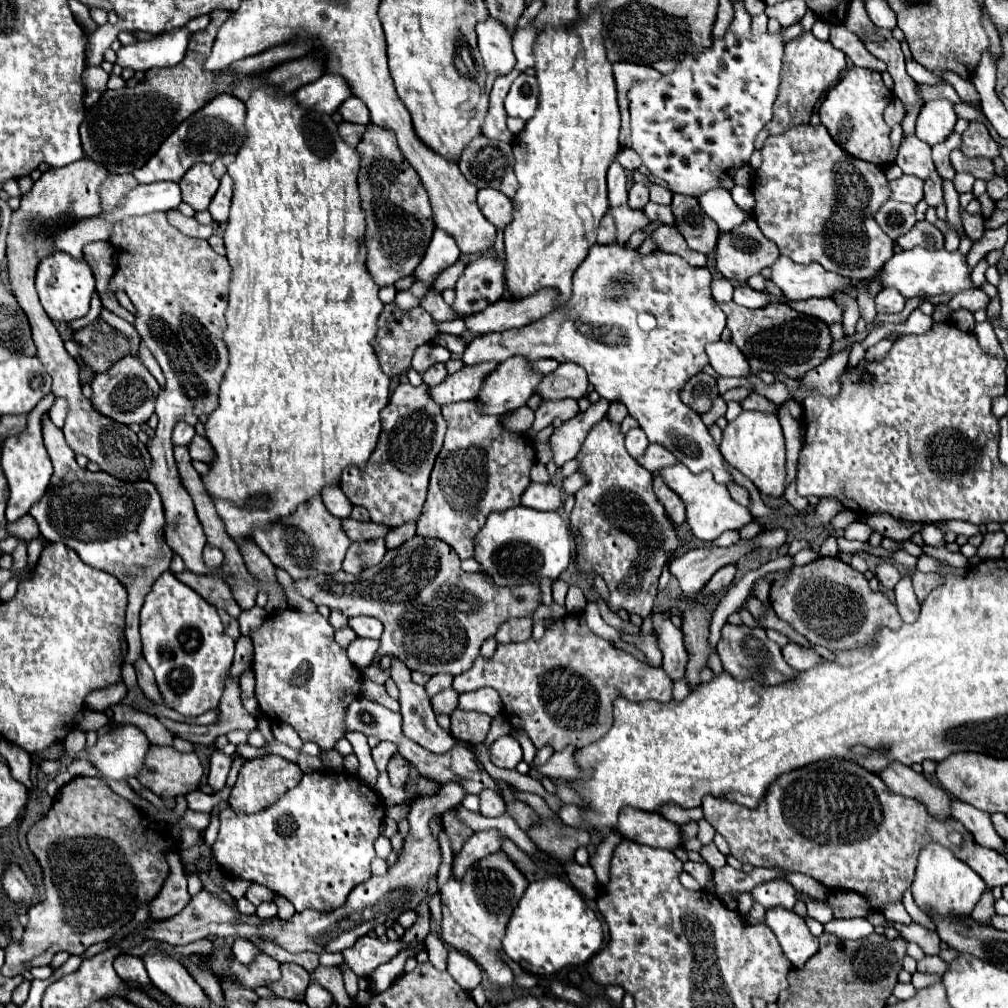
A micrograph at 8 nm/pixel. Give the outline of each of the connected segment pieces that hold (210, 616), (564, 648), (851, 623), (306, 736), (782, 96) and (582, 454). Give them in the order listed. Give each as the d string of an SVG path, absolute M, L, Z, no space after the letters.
M163 573L145 597L141 641L165 705L183 717L199 717L219 705L223 681L233 663L235 641L225 633L217 609L173 573Z
M571 613L563 619L553 621L539 641L527 639L523 643L501 643L491 659L477 657L469 671L453 679L453 687L459 693L477 691L481 687L493 687L503 699L505 713L513 715L507 717L511 725L523 727L537 749L543 745L551 745L555 751L561 751L567 745L585 747L589 743L599 741L613 725L613 701L617 697L633 697L631 701L655 699L667 703L671 701L673 681L667 677L667 673L663 673L661 667L655 669L651 665L645 665L633 655L613 647L609 641L595 635L587 627L583 613Z
M821 557L809 565L793 567L787 577L773 581L771 607L811 645L823 645L829 651L847 651L873 639L877 627L901 627L897 607L885 593L873 591L863 573L843 563L839 557Z
M285 609L273 617L267 617L259 629L253 631L253 673L255 673L255 697L259 701L261 713L285 721L293 725L293 729L299 733L303 741L313 741L321 749L329 751L333 749L335 741L345 737L345 725L343 725L343 713L345 707L359 697L361 693L361 673L359 669L349 661L347 651L337 645L333 639L333 627L329 619L325 619L321 613L303 613L297 609Z
M803 33L801 37L785 43L785 57L783 57L783 73L781 73L781 87L779 97L773 105L773 119L767 123L771 135L779 135L787 131L791 125L809 123L815 103L819 101L821 93L829 89L839 73L847 67L845 53L835 49L829 41L819 41L813 33Z
M603 417L585 437L581 451L575 457L579 473L587 479L587 483L575 493L575 507L571 511L571 525L579 529L583 539L583 549L577 551L577 567L579 573L595 571L601 575L611 591L609 607L615 611L623 607L629 613L637 613L647 617L653 609L653 599L657 595L657 579L663 567L671 561L673 551L679 547L679 533L675 523L667 517L663 505L659 503L653 491L653 475L643 469L625 449L625 435L621 433L619 423L611 423Z

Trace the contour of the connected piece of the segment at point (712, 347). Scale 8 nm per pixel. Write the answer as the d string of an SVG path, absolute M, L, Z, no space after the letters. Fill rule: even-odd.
M731 341L709 343L705 351L709 357L709 365L717 371L717 375L743 377L751 373L747 369L747 359L743 357L743 353L739 353L739 349L735 349L735 345L731 345Z

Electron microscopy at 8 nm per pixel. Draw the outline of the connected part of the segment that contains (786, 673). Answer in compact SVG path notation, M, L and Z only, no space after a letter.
M727 623L721 629L721 639L717 643L717 653L723 661L723 669L731 671L737 679L757 679L765 685L769 683L781 683L791 679L797 671L789 667L779 651L779 645L773 643L763 627L747 627L747 625L731 625Z

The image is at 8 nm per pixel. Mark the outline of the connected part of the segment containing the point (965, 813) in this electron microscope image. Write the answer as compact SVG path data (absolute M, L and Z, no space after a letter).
M957 799L951 803L951 811L953 811L953 819L961 821L973 833L973 837L975 837L975 841L979 845L995 849L997 853L1001 853L1003 857L1007 857L1005 841L997 835L993 823L991 823L991 815L989 813L979 811L973 805L957 801Z

